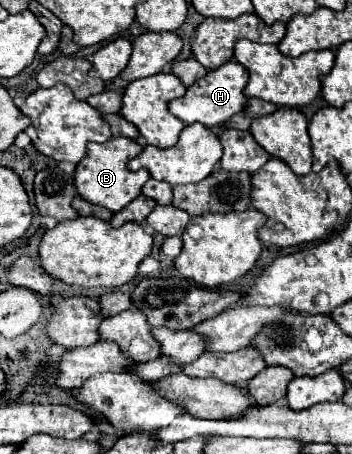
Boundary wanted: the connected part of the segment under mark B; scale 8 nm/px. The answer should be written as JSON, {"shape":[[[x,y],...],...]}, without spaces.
{"shape":[[[113,137],[105,143],[89,143],[87,145],[87,155],[77,163],[75,169],[75,189],[77,193],[85,199],[91,201],[93,205],[105,207],[111,213],[117,213],[123,209],[127,203],[131,203],[135,197],[141,195],[143,183],[149,179],[147,171],[129,171],[127,161],[137,157],[137,153],[143,147],[135,141],[127,141],[127,137]]]}

